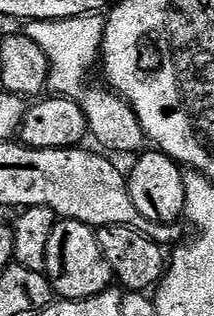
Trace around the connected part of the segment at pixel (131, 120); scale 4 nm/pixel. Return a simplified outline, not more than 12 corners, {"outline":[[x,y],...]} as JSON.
{"outline":[[104,16],[30,21],[23,33],[49,60],[48,88],[81,105],[110,154],[137,155],[132,107],[92,89]]}

